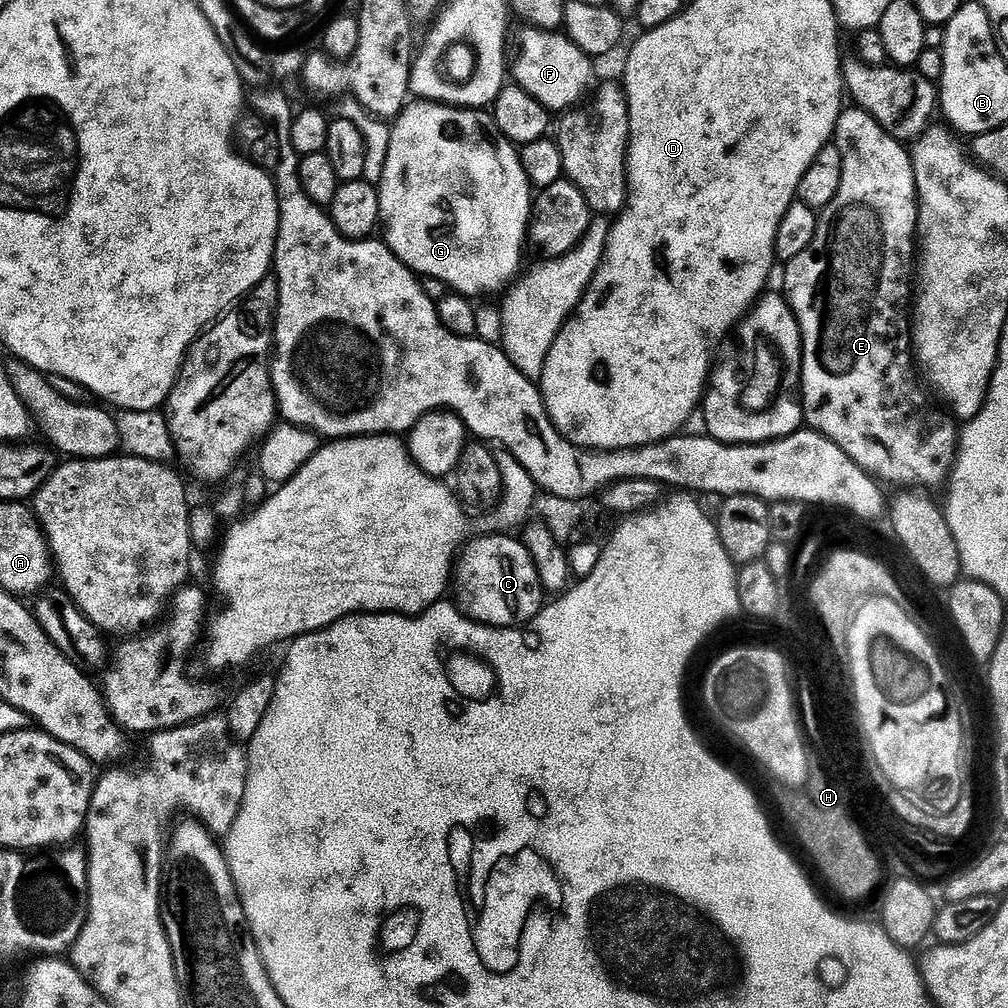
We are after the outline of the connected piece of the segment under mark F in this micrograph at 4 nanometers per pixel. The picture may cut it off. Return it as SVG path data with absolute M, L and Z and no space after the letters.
M524 26L516 36L516 65L511 65L510 76L549 113L560 114L580 102L580 95L592 80L592 64L590 57L563 31Z

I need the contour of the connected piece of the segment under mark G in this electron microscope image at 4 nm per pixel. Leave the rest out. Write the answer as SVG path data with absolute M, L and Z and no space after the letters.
M416 100L409 103L399 116L395 117L391 125L392 137L389 140L389 150L385 156L385 169L382 170L382 178L378 185L380 194L380 222L382 225L383 243L387 244L391 252L401 260L413 272L421 277L433 276L440 279L453 293L469 298L477 298L483 292L496 292L503 284L505 286L513 283L516 271L520 268L520 250L526 246L526 235L528 232L528 217L532 214L532 201L534 189L528 183L528 175L520 165L519 151L512 150L508 160L500 160L496 148L484 136L460 136L455 128L455 120L450 117L451 109L447 105L430 100Z

